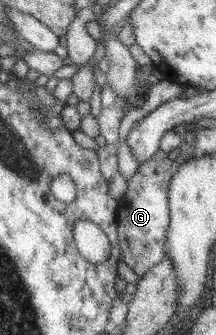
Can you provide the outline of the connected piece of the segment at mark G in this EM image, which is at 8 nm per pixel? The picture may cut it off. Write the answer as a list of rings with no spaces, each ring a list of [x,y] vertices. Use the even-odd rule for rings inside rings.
[[[159,149],[149,160],[139,162],[133,176],[126,181],[127,190],[123,198],[117,200],[115,223],[120,253],[123,257],[121,262],[130,267],[139,278],[164,257],[163,240],[169,222],[166,196],[168,184],[175,173],[171,162],[167,154]]]

